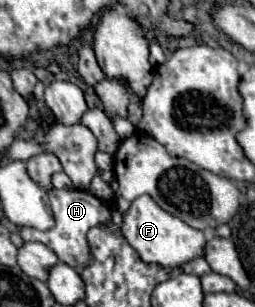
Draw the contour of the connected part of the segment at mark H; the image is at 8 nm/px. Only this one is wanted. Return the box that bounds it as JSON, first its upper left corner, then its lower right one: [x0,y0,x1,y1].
[20,189,110,269]

